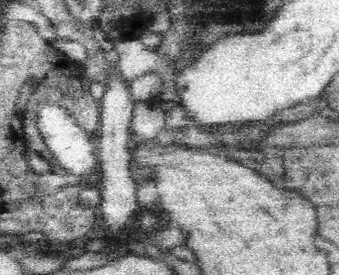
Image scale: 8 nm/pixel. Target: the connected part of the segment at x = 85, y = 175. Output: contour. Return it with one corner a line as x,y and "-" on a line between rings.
50,103
40,105
37,113
38,129
54,158
71,174
81,175
84,182
88,179
98,179
96,142
86,137
86,132
78,127
72,113

